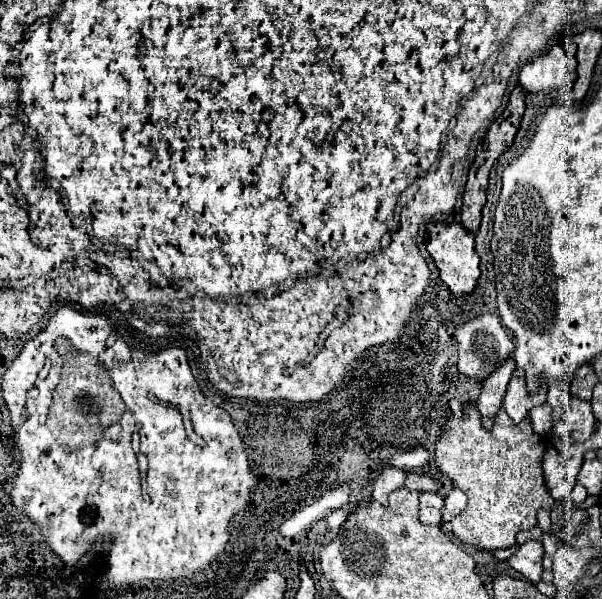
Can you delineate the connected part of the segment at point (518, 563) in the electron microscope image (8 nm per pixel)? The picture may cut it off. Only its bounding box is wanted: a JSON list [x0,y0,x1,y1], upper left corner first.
[509,541,543,583]

